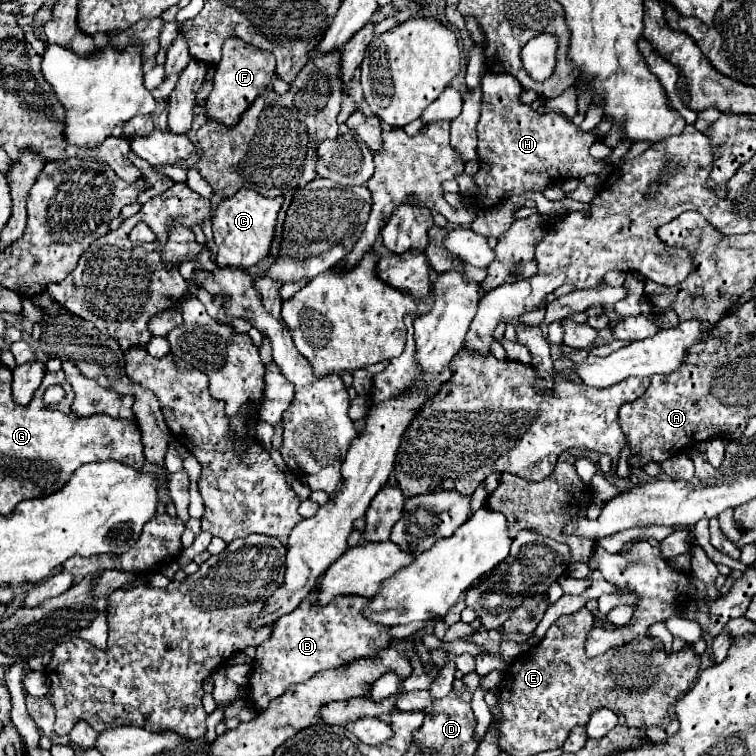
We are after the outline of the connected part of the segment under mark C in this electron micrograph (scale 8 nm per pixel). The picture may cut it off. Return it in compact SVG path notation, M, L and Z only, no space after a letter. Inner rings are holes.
M239 189L233 197L227 197L219 203L213 213L213 235L217 245L217 265L219 267L253 267L257 265L269 251L273 239L273 227L277 221L277 213L283 205L283 197L263 197L253 189Z

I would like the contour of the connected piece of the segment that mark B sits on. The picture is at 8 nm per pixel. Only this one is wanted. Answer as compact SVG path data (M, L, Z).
M311 589L301 605L275 621L273 637L257 647L253 673L249 679L249 699L255 711L265 711L269 701L281 697L291 685L307 681L319 671L339 669L359 659L373 659L391 643L391 627L373 623L363 615L369 597L337 595L327 605L313 603L317 589Z

